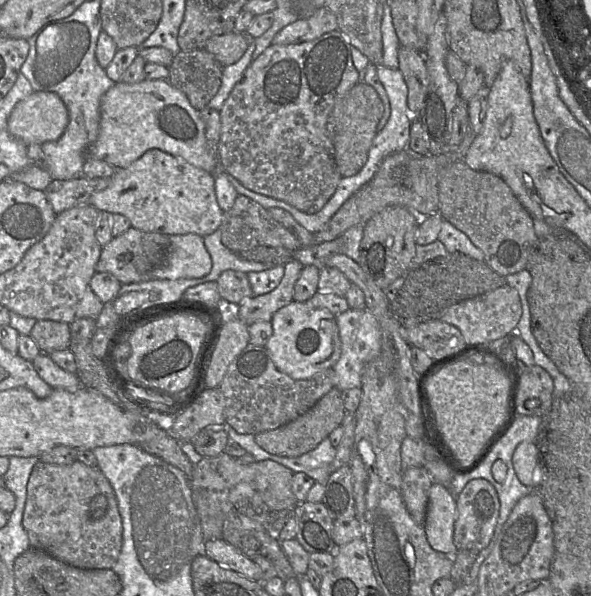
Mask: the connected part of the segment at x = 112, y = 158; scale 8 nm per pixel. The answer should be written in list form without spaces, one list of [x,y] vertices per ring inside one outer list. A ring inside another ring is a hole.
[[[143,80],[135,84],[127,84],[123,81],[115,83],[102,97],[100,100],[100,124],[97,139],[89,146],[87,150],[87,158],[94,158],[98,160],[103,160],[110,164],[115,169],[126,168],[131,165],[134,161],[140,158],[146,151],[150,149],[159,149],[174,157],[182,158],[186,162],[192,164],[193,166],[205,170],[209,173],[213,173],[217,166],[217,154],[212,152],[209,147],[205,133],[204,124],[200,118],[200,113],[194,109],[187,97],[178,89],[173,87],[167,80]]]

